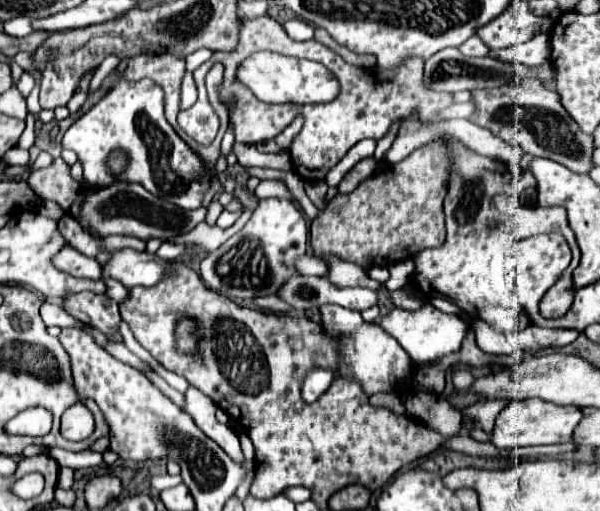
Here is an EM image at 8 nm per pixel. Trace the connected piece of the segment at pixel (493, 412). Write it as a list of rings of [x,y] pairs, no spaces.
[[[493,400],[493,402],[477,402],[471,408],[467,408],[463,414],[469,414],[473,418],[479,420],[481,428],[485,432],[491,432],[493,428],[493,420],[497,418],[497,414],[501,412],[501,408],[507,404],[507,400]]]

